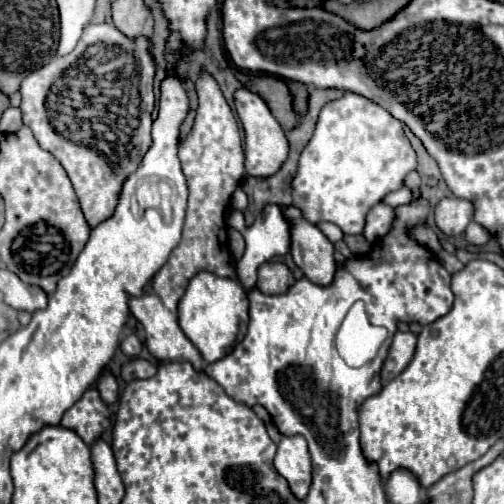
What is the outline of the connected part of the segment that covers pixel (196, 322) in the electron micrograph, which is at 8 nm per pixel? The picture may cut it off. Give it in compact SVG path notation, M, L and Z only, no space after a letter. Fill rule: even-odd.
M212 272L196 274L190 280L178 306L180 328L198 348L206 364L212 364L232 352L238 342L236 338L240 330L240 318L244 318L242 314L248 314L248 296L244 288L236 280L220 278Z

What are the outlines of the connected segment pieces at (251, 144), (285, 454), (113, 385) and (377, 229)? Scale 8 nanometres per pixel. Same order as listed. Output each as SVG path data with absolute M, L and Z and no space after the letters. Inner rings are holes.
M246 88L236 90L234 104L236 104L236 112L240 116L240 122L244 126L244 132L246 132L244 134L246 136L246 162L244 162L246 174L256 176L256 178L266 178L266 176L276 174L288 156L288 140L286 140L282 126L276 122L276 118L268 110L266 102L258 94L254 94Z
M284 436L282 442L278 444L274 466L278 474L288 480L292 492L296 492L296 496L304 500L312 484L312 462L310 462L306 438L304 436Z
M102 374L100 380L98 380L98 392L100 392L100 398L106 402L106 404L112 404L116 402L118 398L118 382L112 374Z
M384 202L376 204L370 212L368 212L368 220L366 220L366 228L364 228L364 238L368 242L378 242L380 238L384 238L390 228L392 222L396 220L396 210Z

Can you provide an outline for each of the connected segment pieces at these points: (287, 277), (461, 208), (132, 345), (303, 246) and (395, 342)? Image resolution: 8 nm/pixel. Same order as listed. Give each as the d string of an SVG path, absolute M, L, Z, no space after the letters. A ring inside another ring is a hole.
M266 262L258 268L256 288L264 294L284 294L294 284L294 276L286 264Z
M442 198L436 206L434 206L434 218L438 228L446 234L446 236L458 236L466 230L466 226L470 224L474 214L474 206L472 202L464 200L464 198Z
M130 334L130 336L126 336L126 338L122 340L120 348L122 348L122 352L124 352L126 356L138 356L140 350L142 350L142 342L138 340L136 334Z
M284 208L288 220L292 220L292 248L294 264L318 286L330 286L336 274L334 246L332 242L310 222L302 218L298 208Z
M396 332L392 338L388 358L382 368L382 374L380 374L382 380L388 382L388 380L396 378L412 360L414 350L416 350L416 336L412 332Z

